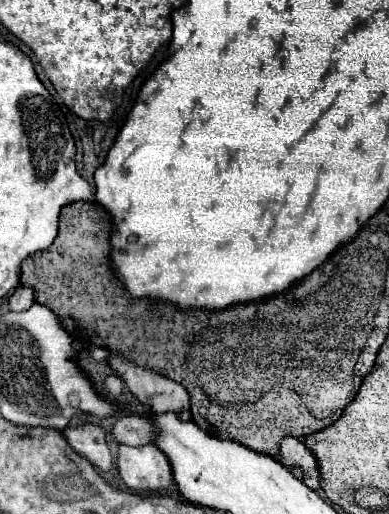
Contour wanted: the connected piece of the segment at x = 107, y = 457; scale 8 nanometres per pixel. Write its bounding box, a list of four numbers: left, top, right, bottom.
[65,424,111,470]

